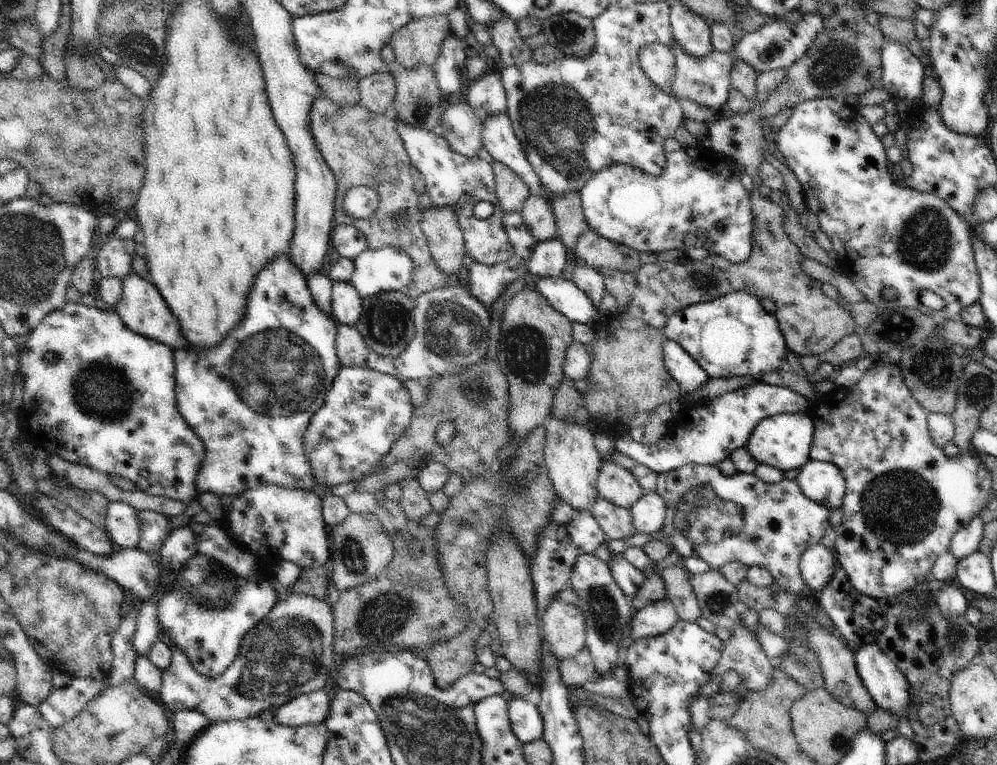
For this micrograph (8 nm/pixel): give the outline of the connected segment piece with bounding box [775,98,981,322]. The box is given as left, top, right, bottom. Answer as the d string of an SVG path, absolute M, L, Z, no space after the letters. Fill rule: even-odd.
M839 98L806 100L806 102L802 102L802 104L798 104L798 106L793 106L792 115L788 118L786 124L776 130L778 132L778 136L775 138L776 146L778 150L782 152L786 165L794 172L798 182L801 184L801 194L807 210L818 216L817 218L822 232L827 234L830 242L832 242L834 252L838 254L837 261L839 270L842 274L848 276L854 283L854 286L866 296L866 301L881 308L882 311L896 310L899 308L914 309L924 312L924 314L930 313L935 322L941 322L944 319L947 321L957 320L958 315L964 308L968 308L968 306L974 304L974 302L979 302L981 293L980 276L974 258L974 250L972 250L972 226L970 226L956 210L952 210L952 206L948 206L948 202L942 200L940 196L928 192L917 191L900 183L896 171L893 170L886 157L886 149L881 139L874 134L874 131L870 128L871 124L866 118L858 114L858 110L858 106L845 104ZM884 288L894 288L894 290L898 292L898 298L892 302L883 300L882 290L884 290ZM924 290L938 294L944 300L945 307L942 310L929 310L924 306L920 302L920 294Z

